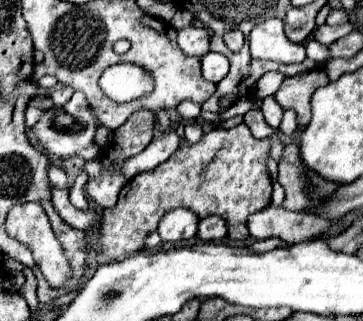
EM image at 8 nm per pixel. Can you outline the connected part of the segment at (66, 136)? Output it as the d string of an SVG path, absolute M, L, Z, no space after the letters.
M75 91L66 106L52 108L52 110L44 112L40 122L38 122L38 128L34 128L34 132L36 132L36 138L40 140L42 148L48 154L60 156L60 158L72 158L80 150L90 148L90 144L94 144L96 128L98 128L98 120L96 120L96 114L90 108L86 96L80 91Z

